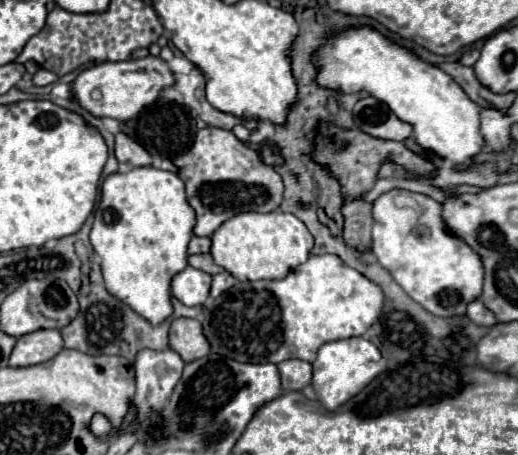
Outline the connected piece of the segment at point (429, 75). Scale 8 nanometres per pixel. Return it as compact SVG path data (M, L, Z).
M344 28L314 54L314 62L320 68L320 86L344 94L366 90L370 96L382 100L400 120L406 120L414 128L414 140L422 148L450 160L456 172L470 170L474 156L482 152L486 140L480 132L478 104L446 72L392 44L380 32L372 28Z

